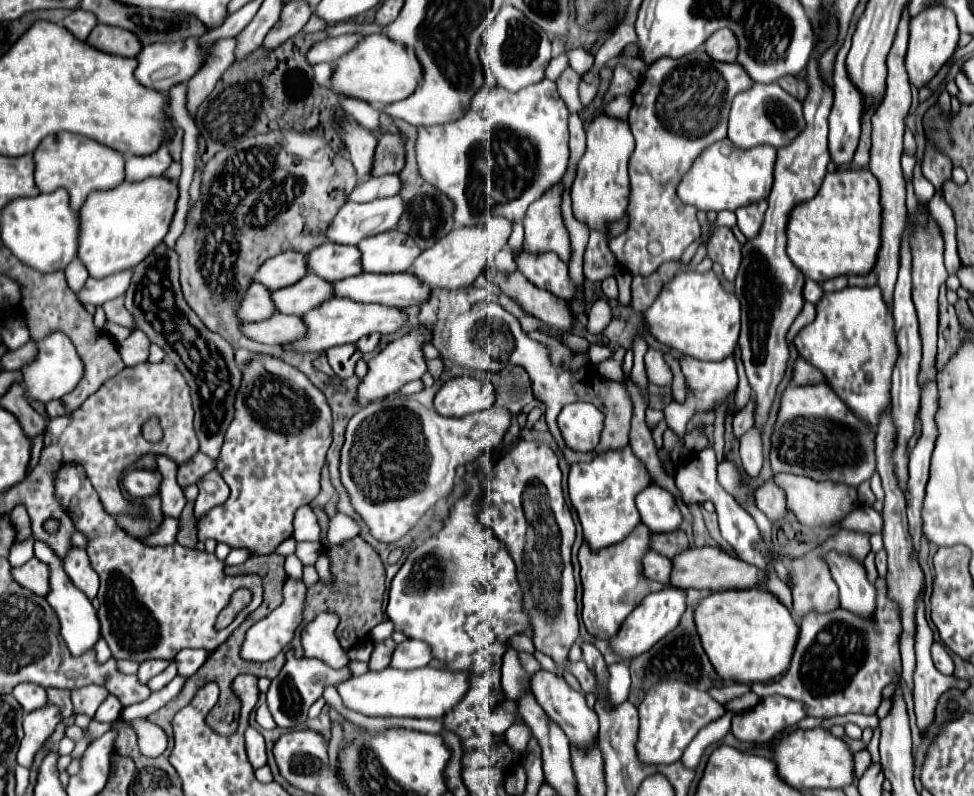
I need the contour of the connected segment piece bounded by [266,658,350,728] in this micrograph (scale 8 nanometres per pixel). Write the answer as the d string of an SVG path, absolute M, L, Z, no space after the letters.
M288 658L288 662L284 664L284 668L280 670L280 674L272 680L270 688L268 688L268 708L270 714L274 718L274 722L280 728L298 728L304 726L306 718L308 718L308 710L310 706L322 698L324 688L330 684L336 684L336 680L348 678L350 670L334 670L330 666L326 666L324 662L316 660L316 658Z

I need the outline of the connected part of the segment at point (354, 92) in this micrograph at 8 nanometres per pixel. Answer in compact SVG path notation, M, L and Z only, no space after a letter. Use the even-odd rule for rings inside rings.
M376 32L366 36L360 46L344 54L344 58L338 58L332 76L332 90L340 96L354 96L374 106L386 106L412 96L420 86L422 74L424 66L408 46Z

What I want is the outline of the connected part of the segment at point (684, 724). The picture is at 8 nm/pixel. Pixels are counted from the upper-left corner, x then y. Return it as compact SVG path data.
M660 680L656 682L644 696L642 704L638 706L640 712L640 736L636 742L638 758L646 764L672 764L682 758L684 748L692 742L698 730L712 720L733 713L724 712L722 704L710 698L708 692L694 688L682 680Z

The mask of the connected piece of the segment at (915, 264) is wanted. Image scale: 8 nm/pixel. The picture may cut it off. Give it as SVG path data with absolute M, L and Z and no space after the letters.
M930 218L928 226L922 228L916 224L916 242L912 242L912 300L918 312L920 322L920 338L922 338L922 362L918 372L918 384L924 388L924 384L932 382L936 376L936 330L938 330L938 288L946 282L948 272L944 268L942 260L944 242L940 238L940 230L936 222Z

